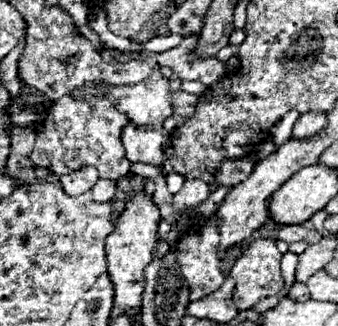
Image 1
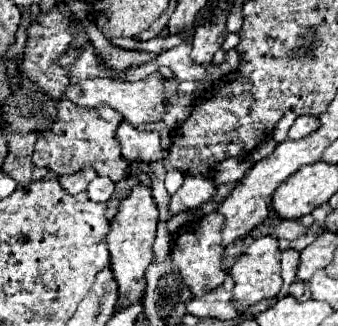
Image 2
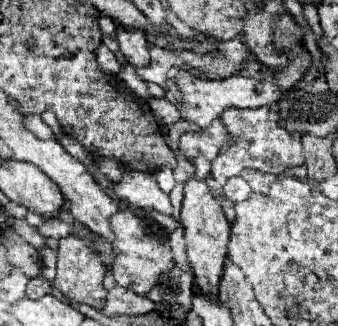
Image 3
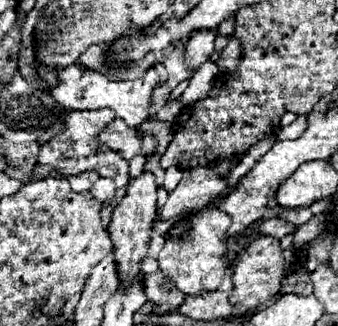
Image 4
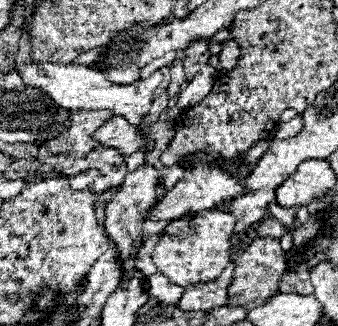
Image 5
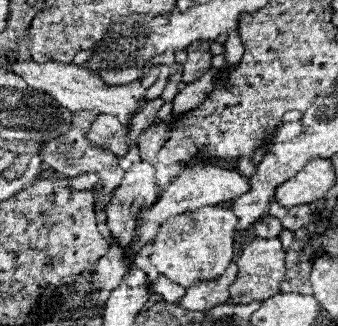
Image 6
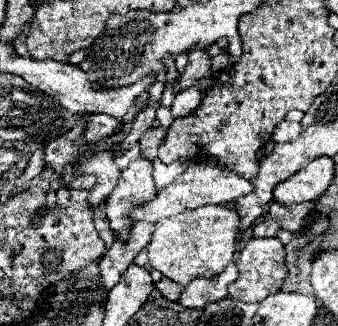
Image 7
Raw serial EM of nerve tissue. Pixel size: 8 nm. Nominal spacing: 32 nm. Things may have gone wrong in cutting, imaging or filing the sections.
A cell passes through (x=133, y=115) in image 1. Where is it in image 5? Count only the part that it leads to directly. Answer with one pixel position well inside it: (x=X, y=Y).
(x=76, y=88)

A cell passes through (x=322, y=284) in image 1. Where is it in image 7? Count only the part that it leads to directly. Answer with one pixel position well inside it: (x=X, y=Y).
(x=333, y=273)

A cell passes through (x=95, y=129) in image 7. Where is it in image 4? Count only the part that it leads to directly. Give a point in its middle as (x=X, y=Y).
(x=119, y=137)

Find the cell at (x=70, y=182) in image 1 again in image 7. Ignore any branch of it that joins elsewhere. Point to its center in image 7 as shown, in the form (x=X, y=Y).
(x=83, y=183)

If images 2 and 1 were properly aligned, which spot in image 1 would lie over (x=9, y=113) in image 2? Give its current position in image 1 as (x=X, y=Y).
(x=8, y=113)

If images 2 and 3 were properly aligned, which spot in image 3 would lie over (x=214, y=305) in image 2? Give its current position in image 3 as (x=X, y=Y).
(x=123, y=305)

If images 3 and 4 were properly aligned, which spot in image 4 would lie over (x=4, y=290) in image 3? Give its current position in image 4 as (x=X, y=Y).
(x=334, y=289)

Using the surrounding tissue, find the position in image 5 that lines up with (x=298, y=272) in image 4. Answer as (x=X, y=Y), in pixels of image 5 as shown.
(x=297, y=273)

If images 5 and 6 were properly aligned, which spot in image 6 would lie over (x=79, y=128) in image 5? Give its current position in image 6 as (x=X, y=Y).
(x=77, y=127)

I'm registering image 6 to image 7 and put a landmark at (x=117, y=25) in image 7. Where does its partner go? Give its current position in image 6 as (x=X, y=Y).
(x=117, y=25)

